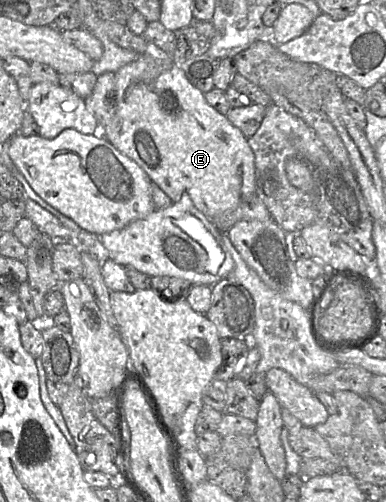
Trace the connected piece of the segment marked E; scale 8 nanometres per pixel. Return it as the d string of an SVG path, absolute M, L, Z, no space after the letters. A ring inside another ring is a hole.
M147 43L145 52L137 60L123 66L116 73L117 110L106 126L101 128L109 140L120 152L135 161L149 176L153 184L158 185L163 192L174 202L182 198L189 198L195 207L201 211L216 226L221 216L228 211L233 211L244 199L251 199L256 195L255 156L248 144L247 138L241 130L234 126L225 115L219 113L205 99L204 93L196 88L186 77L182 68L175 63L172 56L167 54L153 43Z

